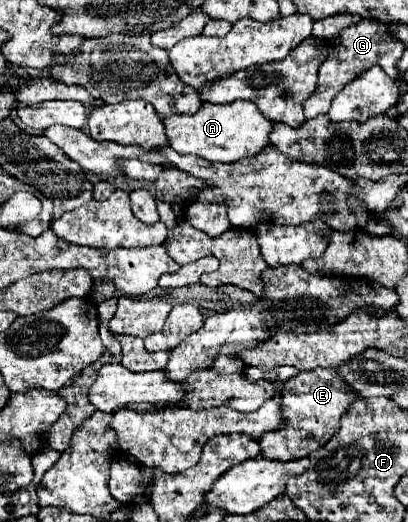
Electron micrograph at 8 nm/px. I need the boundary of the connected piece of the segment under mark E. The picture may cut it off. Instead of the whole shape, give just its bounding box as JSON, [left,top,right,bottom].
[262,369,350,461]

